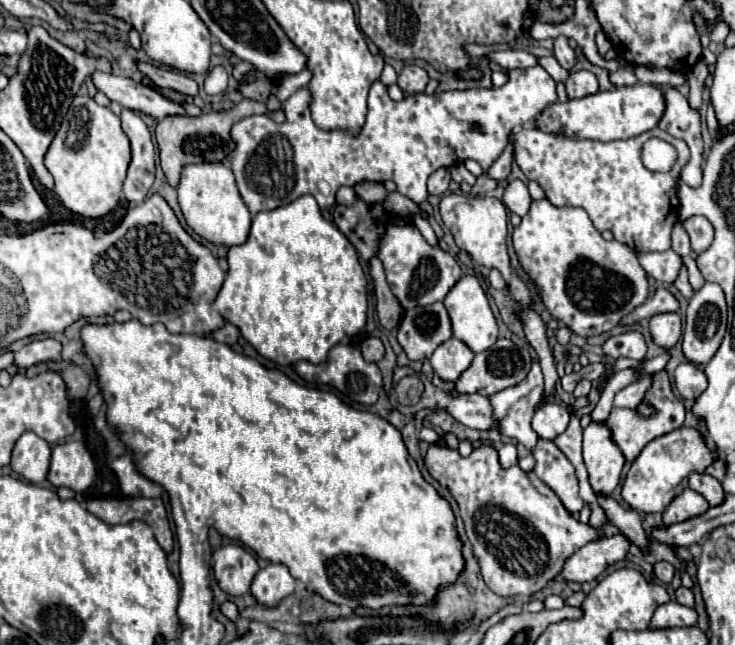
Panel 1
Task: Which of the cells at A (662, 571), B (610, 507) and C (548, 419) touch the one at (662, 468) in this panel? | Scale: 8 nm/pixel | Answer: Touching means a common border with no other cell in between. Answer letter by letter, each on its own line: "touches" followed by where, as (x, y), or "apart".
A: apart
B: touches (632, 508)
C: apart

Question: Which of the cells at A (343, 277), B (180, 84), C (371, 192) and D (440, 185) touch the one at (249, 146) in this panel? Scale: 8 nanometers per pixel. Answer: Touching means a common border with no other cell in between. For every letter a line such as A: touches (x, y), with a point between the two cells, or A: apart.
A: touches (291, 202)
B: apart
C: touches (368, 181)
D: touches (431, 174)

